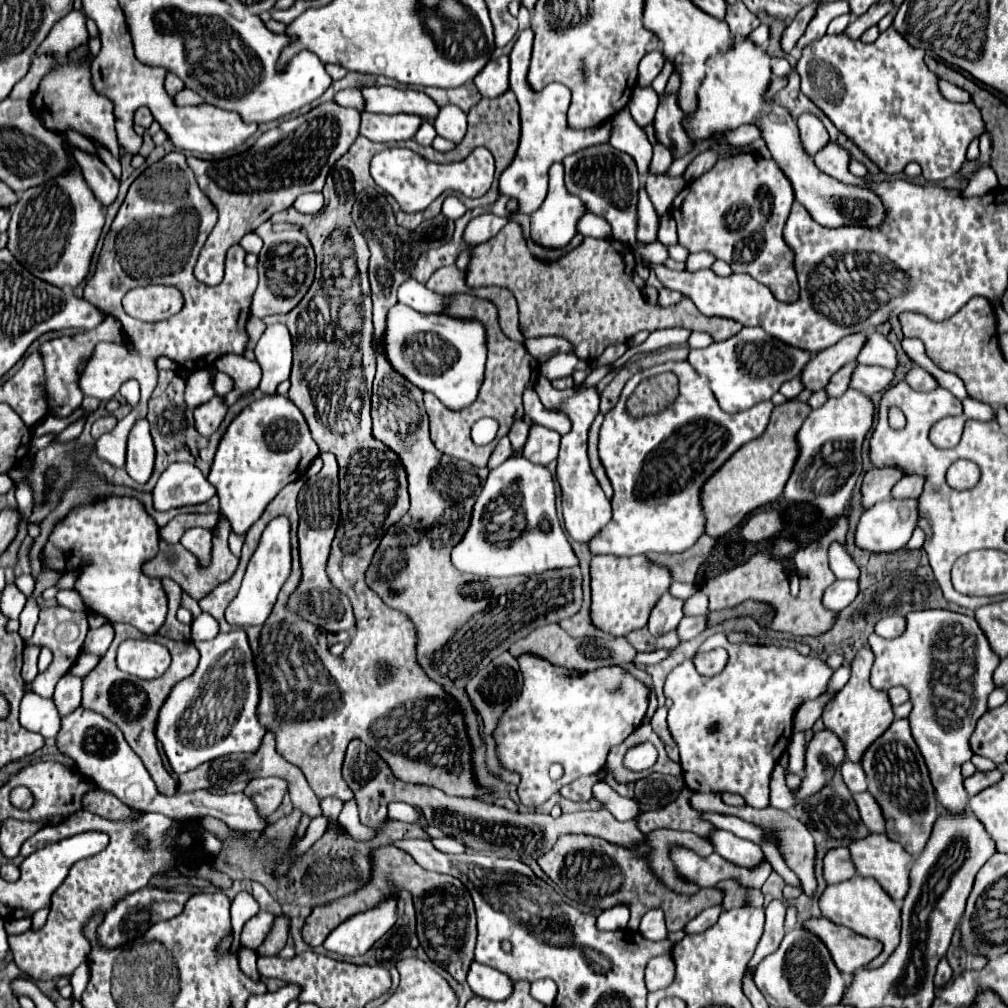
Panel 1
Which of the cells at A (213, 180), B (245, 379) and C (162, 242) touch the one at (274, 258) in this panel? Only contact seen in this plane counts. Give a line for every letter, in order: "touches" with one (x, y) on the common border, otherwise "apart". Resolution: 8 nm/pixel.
A: touches (260, 224)
B: apart
C: touches (254, 291)

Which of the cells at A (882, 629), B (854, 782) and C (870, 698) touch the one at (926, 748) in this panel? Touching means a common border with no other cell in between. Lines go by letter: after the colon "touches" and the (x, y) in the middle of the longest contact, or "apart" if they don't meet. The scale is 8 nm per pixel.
A: touches (893, 637)
B: apart
C: touches (870, 670)

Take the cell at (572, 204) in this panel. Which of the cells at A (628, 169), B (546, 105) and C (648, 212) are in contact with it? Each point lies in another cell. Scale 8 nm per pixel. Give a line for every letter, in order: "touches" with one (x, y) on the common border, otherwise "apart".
A: touches (569, 191)
B: touches (547, 186)
C: apart

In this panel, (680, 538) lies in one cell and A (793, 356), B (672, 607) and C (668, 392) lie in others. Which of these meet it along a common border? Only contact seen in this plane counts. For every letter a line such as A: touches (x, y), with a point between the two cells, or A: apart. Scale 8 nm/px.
A: touches (714, 394)
B: apart
C: touches (645, 379)

